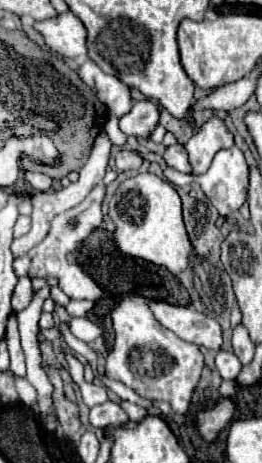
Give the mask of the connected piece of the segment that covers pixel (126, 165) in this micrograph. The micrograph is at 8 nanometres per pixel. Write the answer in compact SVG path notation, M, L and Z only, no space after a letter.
M123 149L123 151L119 151L115 155L115 163L117 163L119 171L131 171L131 169L139 169L141 163L143 163L143 159L137 153Z

